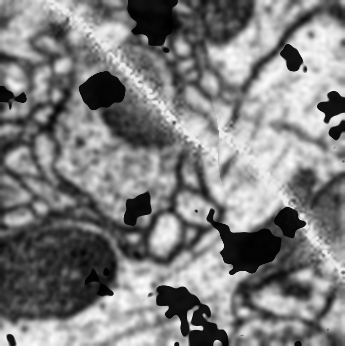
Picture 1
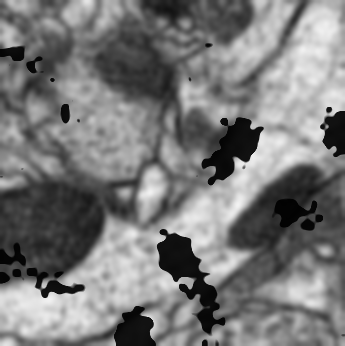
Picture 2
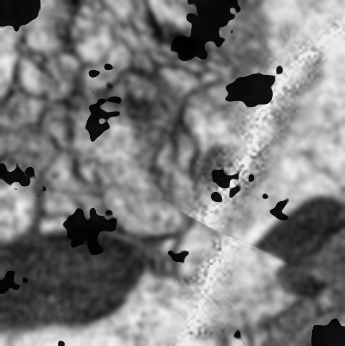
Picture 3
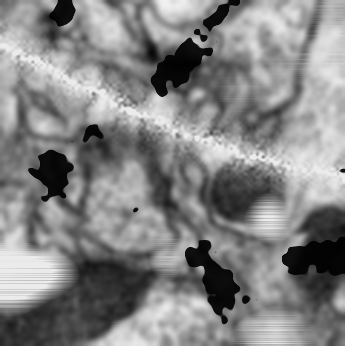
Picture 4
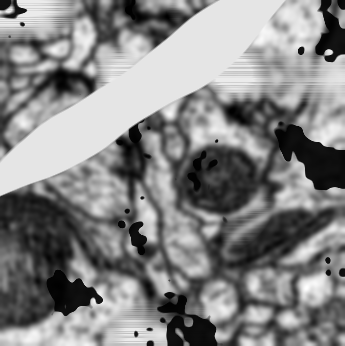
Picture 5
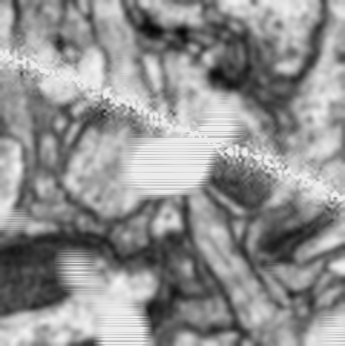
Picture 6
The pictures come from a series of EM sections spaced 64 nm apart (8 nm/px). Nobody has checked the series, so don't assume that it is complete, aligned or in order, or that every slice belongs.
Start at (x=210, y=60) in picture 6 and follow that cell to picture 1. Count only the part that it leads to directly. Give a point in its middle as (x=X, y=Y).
(x=195, y=99)

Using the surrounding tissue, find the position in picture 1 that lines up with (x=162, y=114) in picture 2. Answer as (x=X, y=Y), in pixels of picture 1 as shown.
(x=177, y=161)

